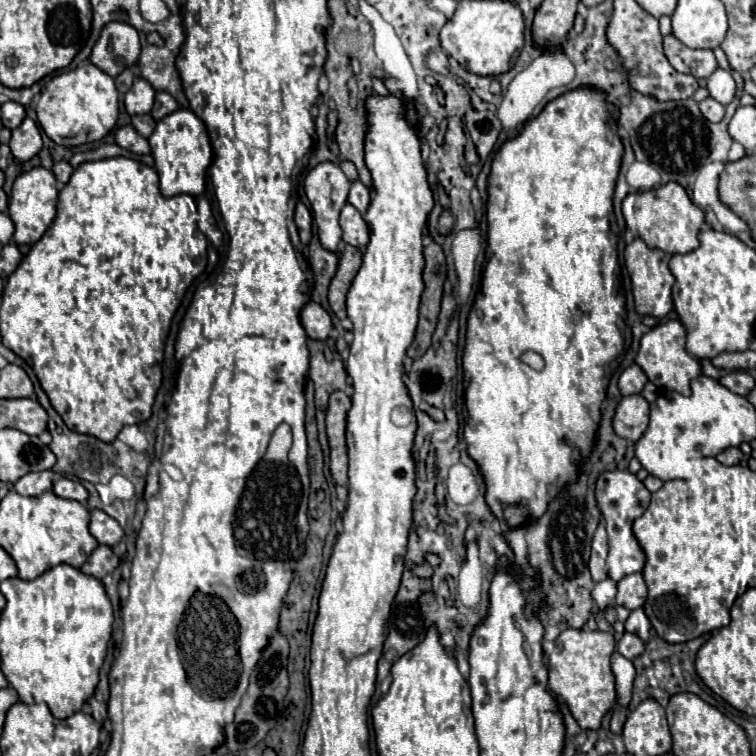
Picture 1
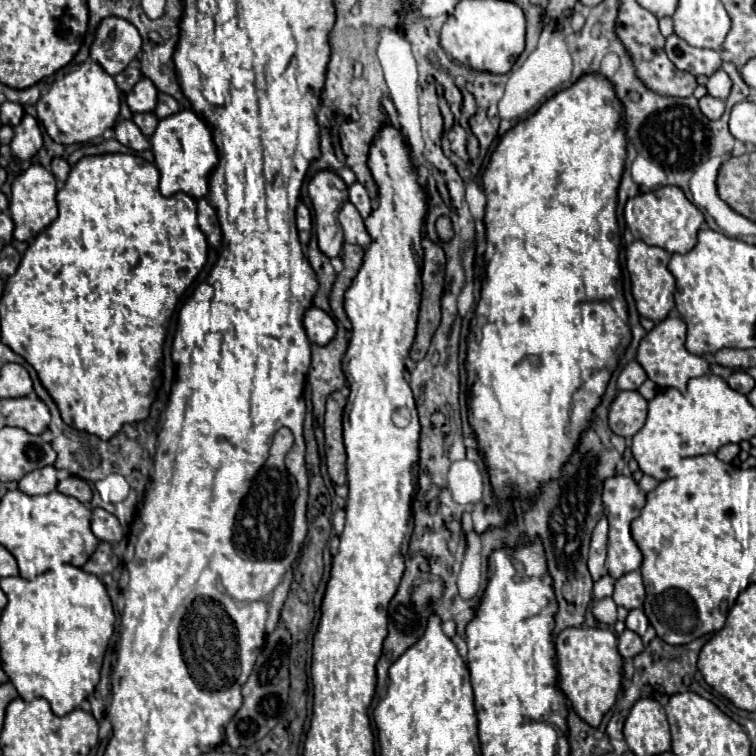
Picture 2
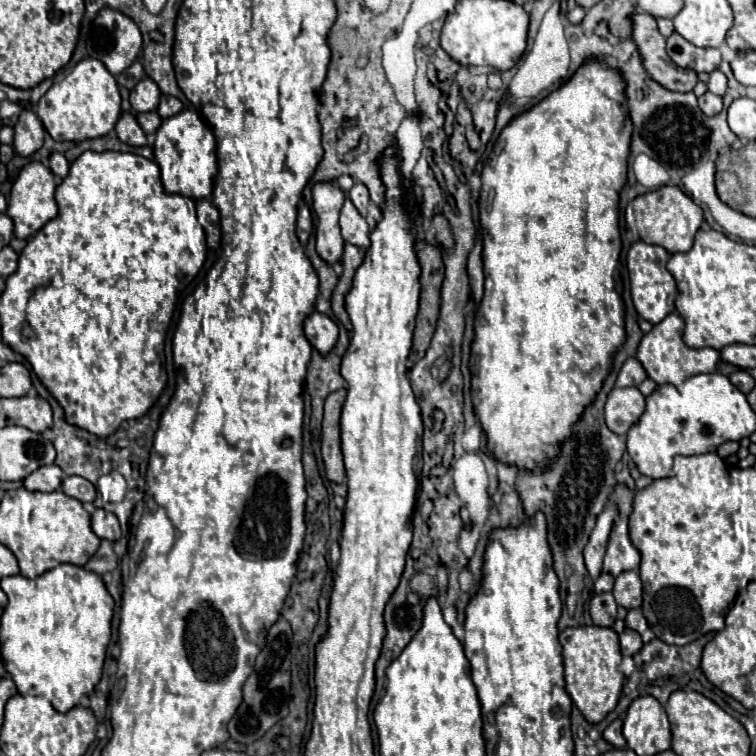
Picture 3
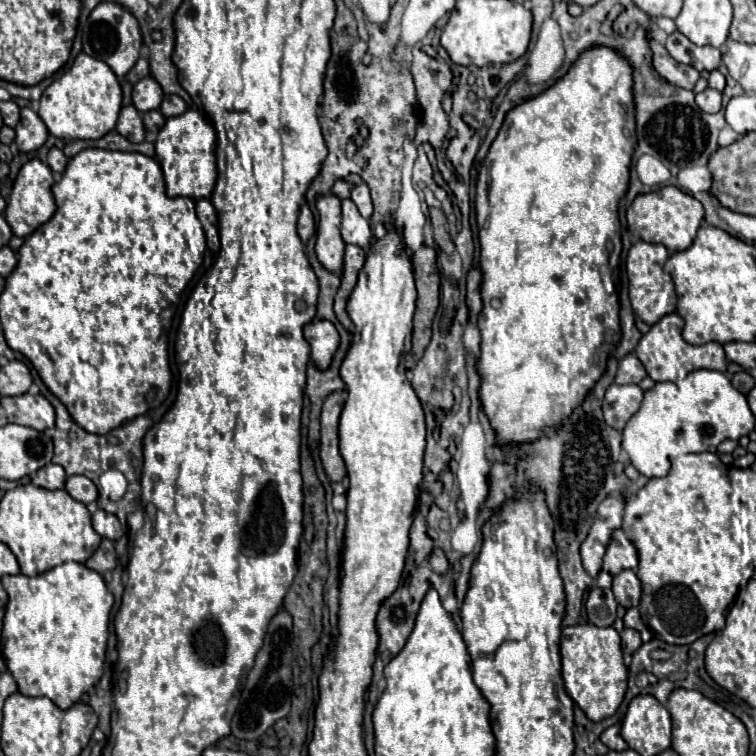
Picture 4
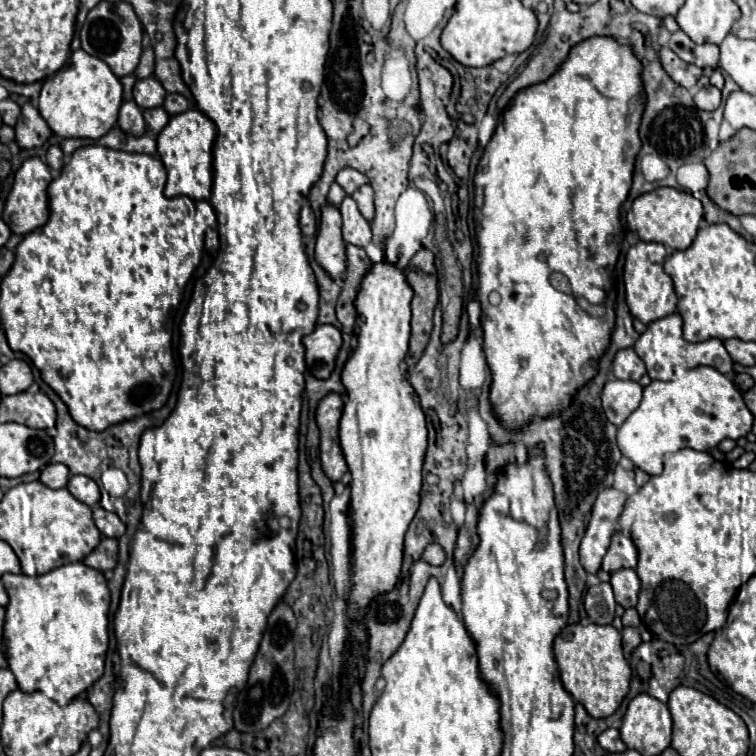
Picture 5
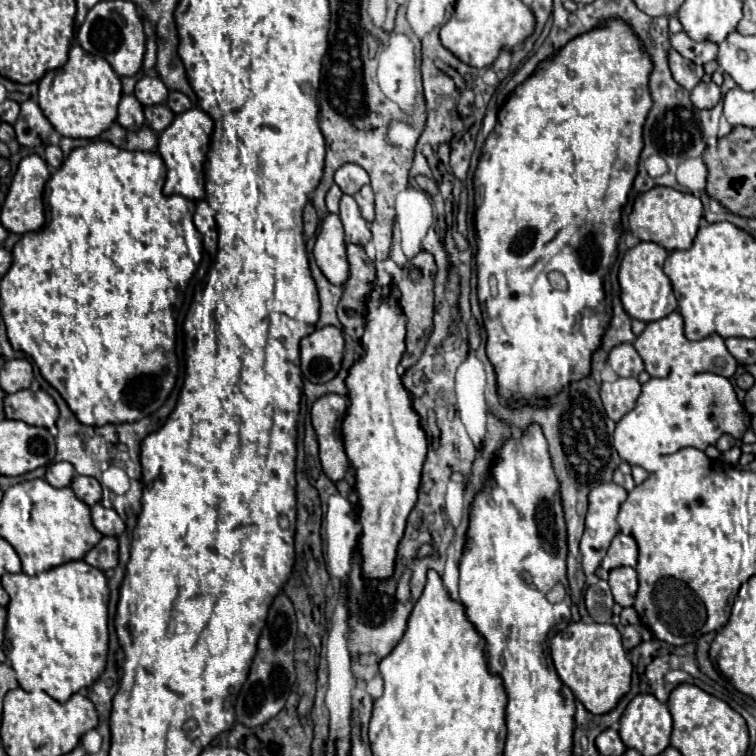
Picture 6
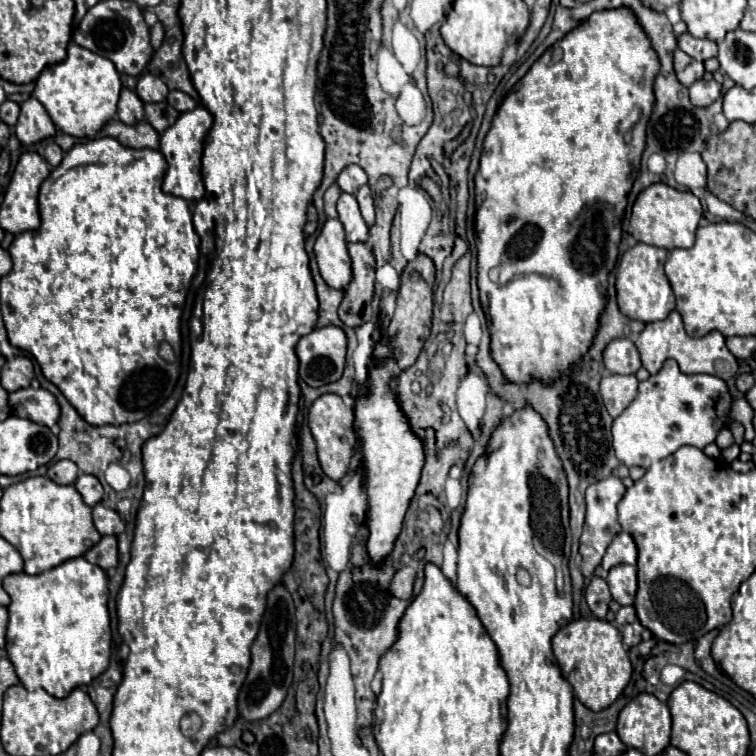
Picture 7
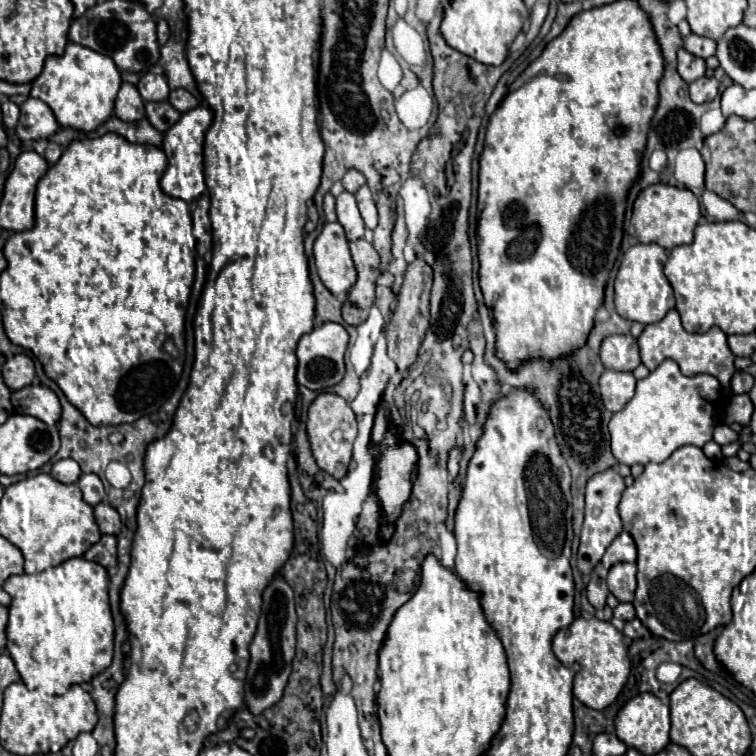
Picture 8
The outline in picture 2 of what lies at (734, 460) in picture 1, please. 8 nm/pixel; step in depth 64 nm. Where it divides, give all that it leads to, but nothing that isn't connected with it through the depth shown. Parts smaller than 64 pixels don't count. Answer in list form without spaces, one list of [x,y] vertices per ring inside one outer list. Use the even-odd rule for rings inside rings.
[[[726,444],[722,446],[716,456],[722,460],[722,462],[732,462],[734,458],[738,458],[738,452],[740,452],[740,446],[738,444]]]

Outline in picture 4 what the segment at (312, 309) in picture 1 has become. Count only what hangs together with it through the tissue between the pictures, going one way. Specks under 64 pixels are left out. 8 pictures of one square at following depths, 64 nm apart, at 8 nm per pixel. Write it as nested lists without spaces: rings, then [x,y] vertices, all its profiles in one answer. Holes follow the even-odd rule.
[[[314,318],[310,324],[304,326],[304,338],[308,340],[310,348],[312,348],[312,360],[318,368],[328,368],[332,354],[338,348],[340,336],[336,326],[330,320],[320,320]]]

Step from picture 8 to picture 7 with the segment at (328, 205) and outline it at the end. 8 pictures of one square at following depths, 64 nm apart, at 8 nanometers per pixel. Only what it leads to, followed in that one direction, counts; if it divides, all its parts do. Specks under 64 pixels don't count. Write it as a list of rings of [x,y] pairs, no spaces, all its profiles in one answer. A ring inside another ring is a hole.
[[[332,184],[324,194],[324,212],[327,218],[337,218],[338,213],[336,209],[336,204],[340,198],[340,190],[336,184]]]

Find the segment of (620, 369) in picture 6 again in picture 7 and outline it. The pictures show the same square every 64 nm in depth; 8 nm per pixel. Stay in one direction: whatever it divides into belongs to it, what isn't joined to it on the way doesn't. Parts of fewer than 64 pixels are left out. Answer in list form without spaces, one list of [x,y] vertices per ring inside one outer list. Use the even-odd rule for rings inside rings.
[[[630,338],[612,340],[604,350],[604,364],[614,374],[636,374],[642,368],[640,354]]]

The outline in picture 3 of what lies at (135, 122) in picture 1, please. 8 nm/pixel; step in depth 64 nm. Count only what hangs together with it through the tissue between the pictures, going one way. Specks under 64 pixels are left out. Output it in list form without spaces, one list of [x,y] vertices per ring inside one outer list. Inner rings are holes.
[[[144,112],[144,114],[136,114],[136,120],[140,124],[140,128],[146,134],[154,134],[162,122],[162,118],[158,116],[158,112]]]

